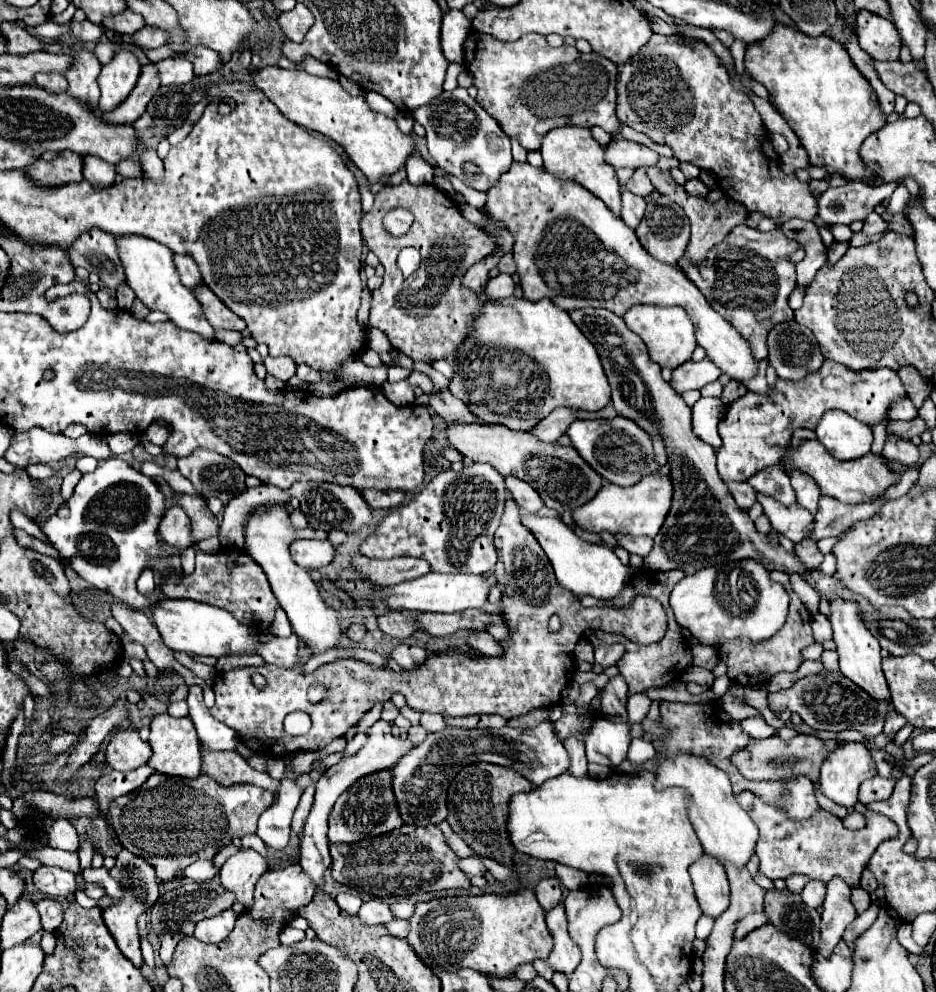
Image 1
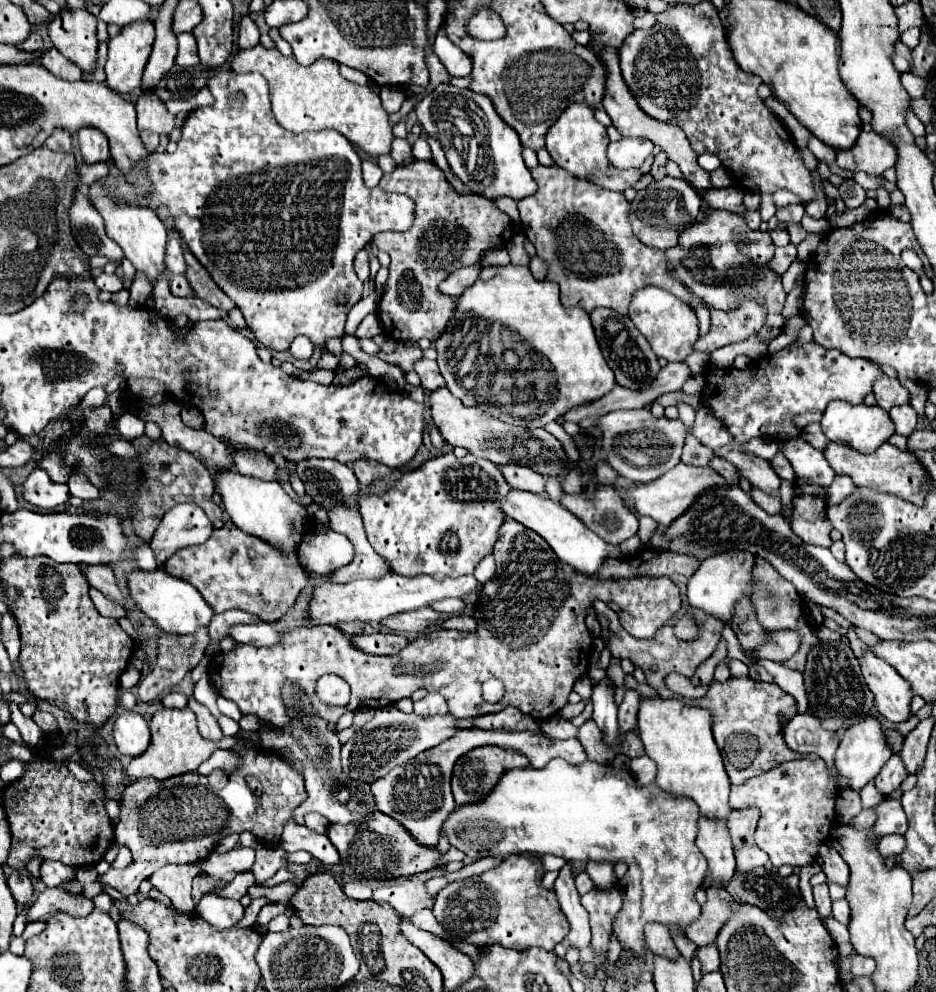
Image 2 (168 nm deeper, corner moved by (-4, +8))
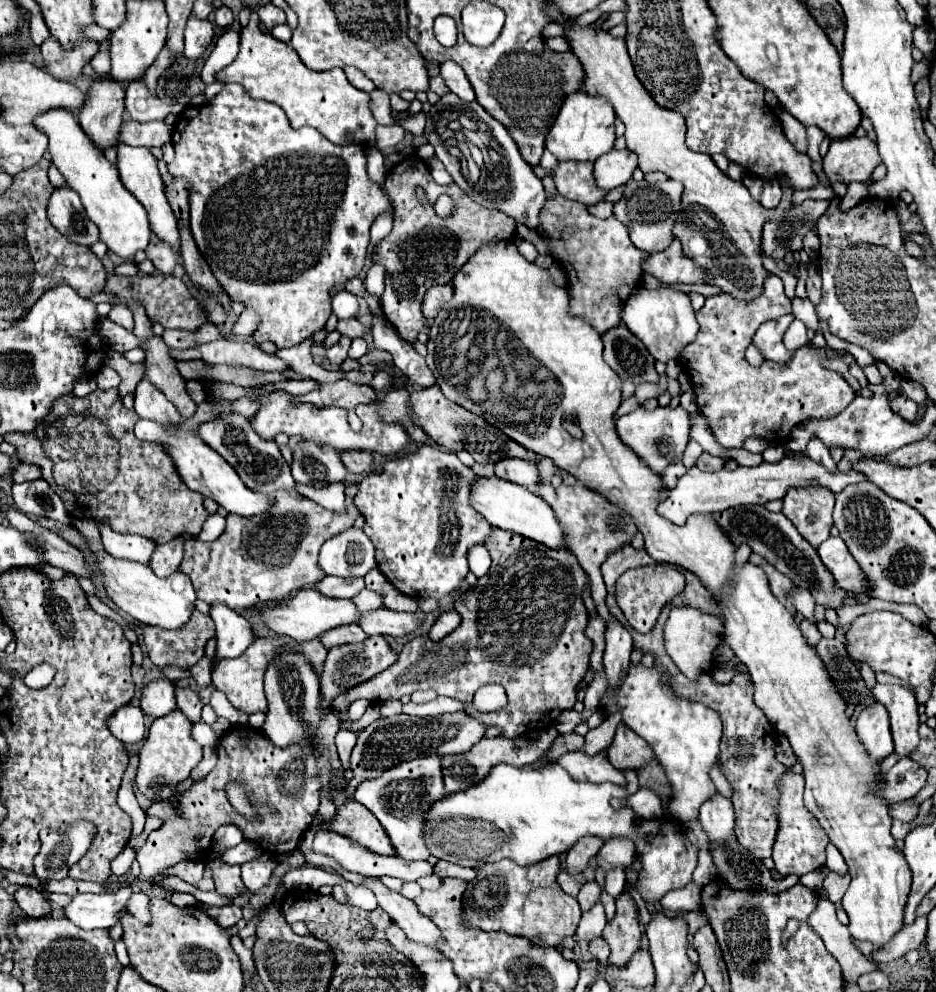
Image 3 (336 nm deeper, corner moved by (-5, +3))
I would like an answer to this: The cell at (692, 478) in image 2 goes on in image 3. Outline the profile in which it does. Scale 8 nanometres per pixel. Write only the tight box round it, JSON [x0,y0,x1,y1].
[657,454,865,526]

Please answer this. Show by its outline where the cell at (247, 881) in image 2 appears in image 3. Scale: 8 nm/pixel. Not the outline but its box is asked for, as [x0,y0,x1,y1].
[241,854,277,892]

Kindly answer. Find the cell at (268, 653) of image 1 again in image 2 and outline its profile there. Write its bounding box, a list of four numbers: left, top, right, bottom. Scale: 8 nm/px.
[230,623,280,647]

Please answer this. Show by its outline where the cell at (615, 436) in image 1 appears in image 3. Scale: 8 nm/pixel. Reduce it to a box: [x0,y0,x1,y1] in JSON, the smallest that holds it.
[617,406,689,474]

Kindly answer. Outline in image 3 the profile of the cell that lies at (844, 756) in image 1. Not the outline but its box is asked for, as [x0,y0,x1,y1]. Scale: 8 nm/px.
[857,702,893,760]

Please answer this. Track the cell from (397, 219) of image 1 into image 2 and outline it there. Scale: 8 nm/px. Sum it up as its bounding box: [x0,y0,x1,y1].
[98,71,416,351]

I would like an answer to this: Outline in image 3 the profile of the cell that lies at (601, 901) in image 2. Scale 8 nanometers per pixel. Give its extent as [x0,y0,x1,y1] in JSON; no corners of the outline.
[577,902,607,942]

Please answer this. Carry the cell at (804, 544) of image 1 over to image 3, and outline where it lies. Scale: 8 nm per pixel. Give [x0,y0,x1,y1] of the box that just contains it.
[783,486,835,548]

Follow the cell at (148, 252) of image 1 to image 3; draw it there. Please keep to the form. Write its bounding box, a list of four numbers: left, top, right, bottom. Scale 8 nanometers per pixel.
[33,108,153,258]

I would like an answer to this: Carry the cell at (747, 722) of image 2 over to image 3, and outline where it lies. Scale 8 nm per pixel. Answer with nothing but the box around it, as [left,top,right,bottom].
[601,546,787,858]

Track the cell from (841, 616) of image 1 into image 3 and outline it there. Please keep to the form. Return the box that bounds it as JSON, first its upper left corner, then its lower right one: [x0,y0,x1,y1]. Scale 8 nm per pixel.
[873,684,919,758]

